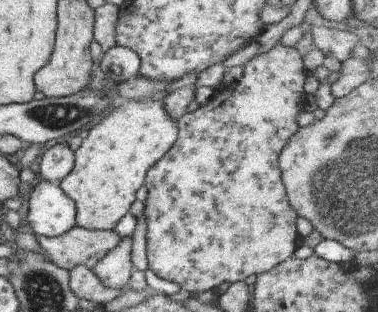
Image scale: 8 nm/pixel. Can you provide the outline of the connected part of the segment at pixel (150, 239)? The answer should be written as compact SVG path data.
M277 42L265 53L257 54L245 61L242 77L218 91L214 91L210 99L199 105L192 113L185 113L177 120L178 131L175 142L157 162L147 169L143 185L147 188L147 199L143 202L145 214L145 256L147 270L155 276L174 282L179 288L188 292L203 292L217 289L220 283L243 282L249 275L263 274L277 263L293 255L298 245L296 219L293 207L289 206L285 196L279 173L277 155L283 150L285 143L298 131L297 116L303 111L307 95L303 91L307 72L302 67L302 57L294 48L284 47Z

